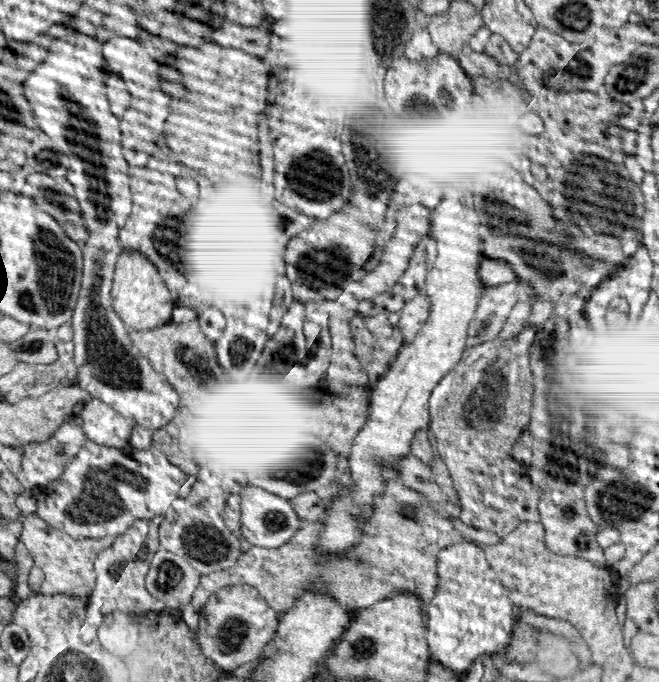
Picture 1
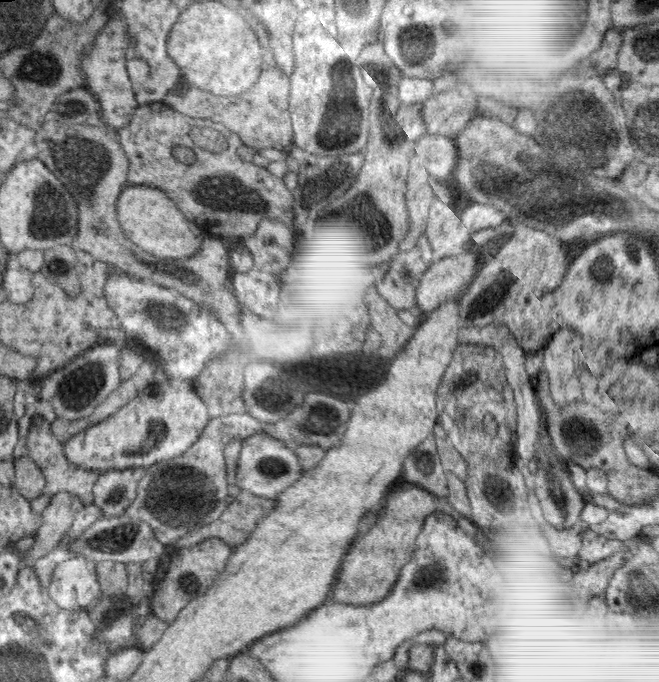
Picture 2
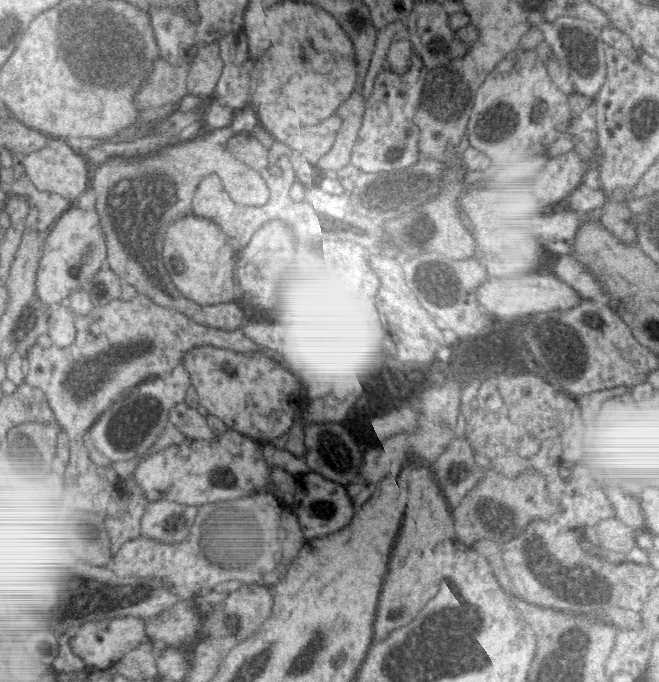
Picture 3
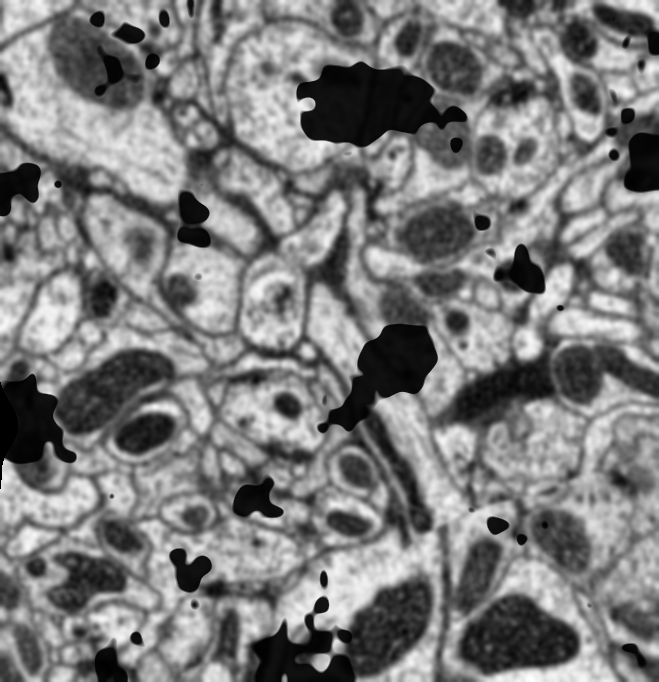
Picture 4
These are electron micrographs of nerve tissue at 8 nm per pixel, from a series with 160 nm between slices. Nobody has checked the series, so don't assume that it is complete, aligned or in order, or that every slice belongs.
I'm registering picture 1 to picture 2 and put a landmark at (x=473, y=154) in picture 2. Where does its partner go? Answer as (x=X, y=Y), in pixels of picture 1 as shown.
(x=509, y=215)

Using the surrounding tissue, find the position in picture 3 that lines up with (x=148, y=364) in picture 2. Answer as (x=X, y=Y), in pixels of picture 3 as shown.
(x=186, y=398)

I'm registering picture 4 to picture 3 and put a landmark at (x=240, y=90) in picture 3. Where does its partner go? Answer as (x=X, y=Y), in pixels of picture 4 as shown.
(x=211, y=92)

